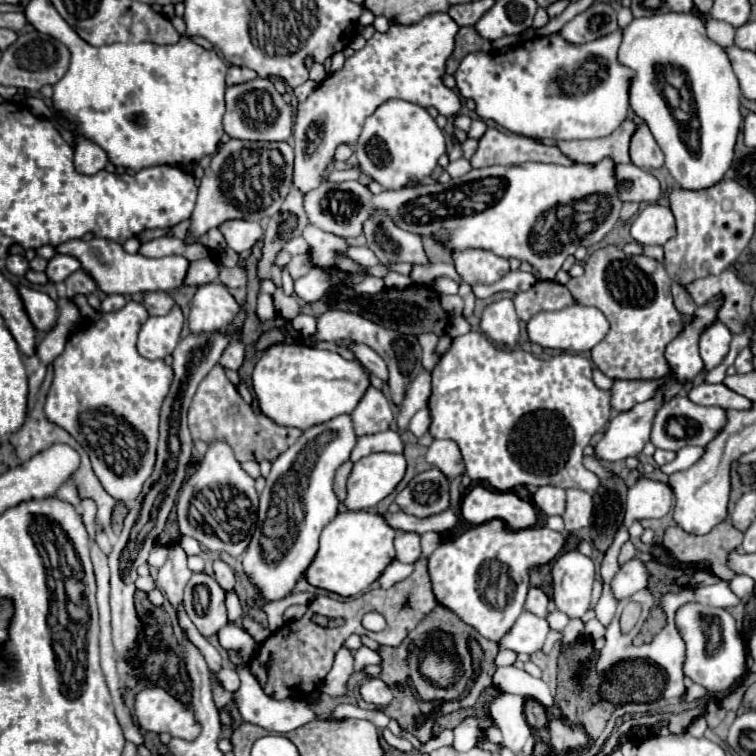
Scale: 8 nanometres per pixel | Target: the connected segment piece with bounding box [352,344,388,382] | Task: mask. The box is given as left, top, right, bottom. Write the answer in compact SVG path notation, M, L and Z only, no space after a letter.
M352 344L352 352L354 352L354 356L356 356L374 376L378 376L382 382L388 382L386 362L384 362L372 348L368 348L366 344Z

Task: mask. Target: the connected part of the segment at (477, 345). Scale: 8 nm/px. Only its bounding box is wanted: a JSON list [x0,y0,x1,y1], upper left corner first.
[430,332,610,494]

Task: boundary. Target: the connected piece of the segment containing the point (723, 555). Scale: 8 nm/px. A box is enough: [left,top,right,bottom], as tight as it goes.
[662,520,742,580]

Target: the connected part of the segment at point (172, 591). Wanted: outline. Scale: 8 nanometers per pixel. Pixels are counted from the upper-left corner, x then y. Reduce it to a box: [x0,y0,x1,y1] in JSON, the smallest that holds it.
[158,544,192,610]

